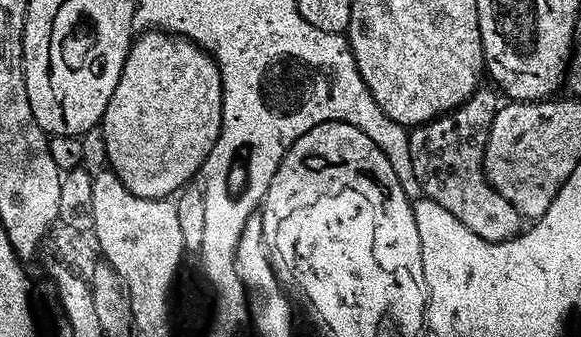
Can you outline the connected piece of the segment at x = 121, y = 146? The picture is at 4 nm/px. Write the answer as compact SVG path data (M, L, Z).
M154 30L144 31L131 45L121 82L117 82L109 110L103 115L101 129L105 146L108 147L110 171L121 178L128 190L137 194L137 198L150 200L174 197L174 192L181 191L194 176L196 179L202 173L209 154L213 154L213 146L217 146L221 138L223 79L217 62L204 48L199 48L182 36Z

